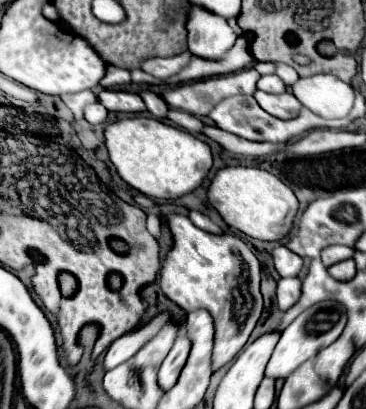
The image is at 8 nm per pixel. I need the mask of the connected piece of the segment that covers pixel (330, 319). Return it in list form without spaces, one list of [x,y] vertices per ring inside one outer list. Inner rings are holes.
[[[322,301],[312,305],[310,309],[306,309],[304,313],[300,313],[284,331],[282,337],[272,353],[272,359],[266,367],[266,377],[272,379],[286,379],[298,365],[302,365],[306,359],[314,357],[320,349],[328,347],[330,343],[334,343],[340,333],[346,327],[346,309],[344,305],[340,305],[338,301]]]

